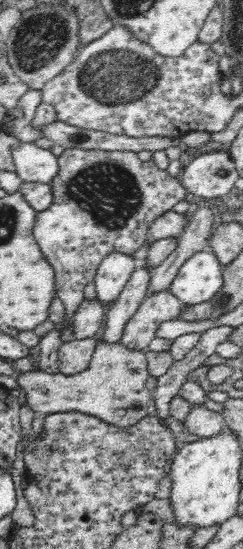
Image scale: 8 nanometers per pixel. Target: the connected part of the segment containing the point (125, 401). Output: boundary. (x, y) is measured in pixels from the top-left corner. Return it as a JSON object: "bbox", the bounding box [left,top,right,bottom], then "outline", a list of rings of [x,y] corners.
{"bbox":[16,339,153,429],"outline":[[[99,339],[91,364],[79,374],[67,376],[38,370],[21,373],[16,379],[21,388],[22,402],[34,412],[46,415],[81,412],[124,429],[147,416],[147,405],[153,401],[153,395],[145,385],[149,376],[144,351],[131,350],[121,342],[103,342]]]}

